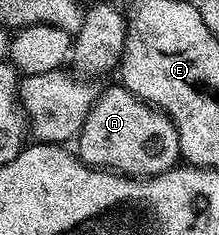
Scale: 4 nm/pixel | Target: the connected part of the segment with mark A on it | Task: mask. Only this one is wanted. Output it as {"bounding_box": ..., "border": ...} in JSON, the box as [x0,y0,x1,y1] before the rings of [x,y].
{"bounding_box":[75,85,181,179],"border":[[[120,85],[98,94],[97,102],[76,137],[75,151],[81,162],[89,167],[138,179],[151,179],[169,171],[178,166],[181,159],[179,137],[169,116]]]}

